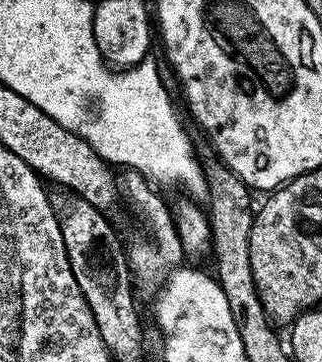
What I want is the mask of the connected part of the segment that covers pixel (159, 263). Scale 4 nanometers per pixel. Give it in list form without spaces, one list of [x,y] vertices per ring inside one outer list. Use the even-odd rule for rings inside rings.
[[[124,170],[121,175],[121,187],[129,198],[135,202],[137,210],[143,214],[155,243],[135,243],[127,247],[127,263],[131,267],[131,274],[136,284],[144,283],[145,286],[155,289],[166,280],[172,271],[184,262],[185,252],[179,230],[175,227],[172,208],[167,208],[167,203],[158,195],[156,188],[145,178],[140,171]]]

